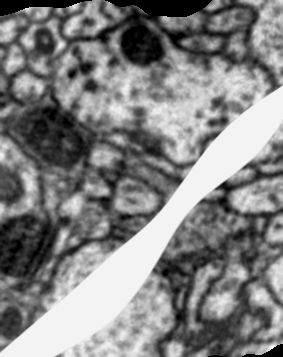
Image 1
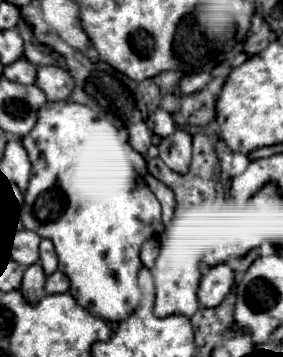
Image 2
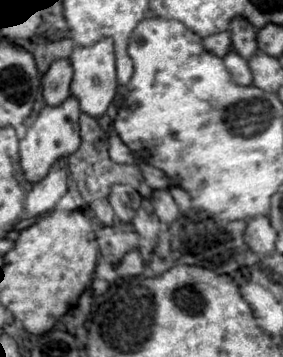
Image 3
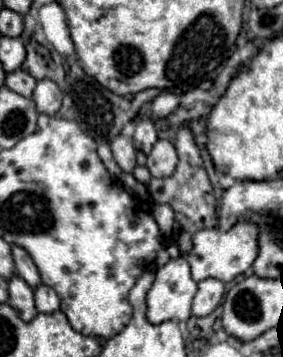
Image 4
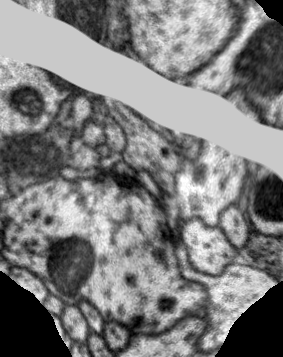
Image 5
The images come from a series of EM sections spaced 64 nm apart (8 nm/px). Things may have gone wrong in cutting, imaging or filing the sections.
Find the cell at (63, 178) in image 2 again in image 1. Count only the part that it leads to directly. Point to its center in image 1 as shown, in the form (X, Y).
(174, 98)

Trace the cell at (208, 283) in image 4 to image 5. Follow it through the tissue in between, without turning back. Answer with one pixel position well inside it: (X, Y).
(233, 222)

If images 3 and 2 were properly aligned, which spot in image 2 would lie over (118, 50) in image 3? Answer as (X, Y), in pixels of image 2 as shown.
(150, 301)

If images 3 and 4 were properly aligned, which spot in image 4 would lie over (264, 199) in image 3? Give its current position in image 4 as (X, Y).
(37, 131)

